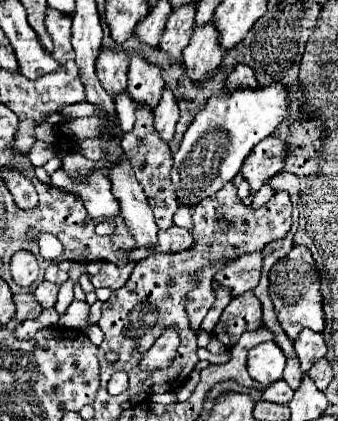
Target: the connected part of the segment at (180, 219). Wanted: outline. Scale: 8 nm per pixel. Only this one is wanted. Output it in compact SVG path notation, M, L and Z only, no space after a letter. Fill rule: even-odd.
M179 204L173 217L173 223L176 226L183 227L191 231L193 228L192 209L188 206Z

